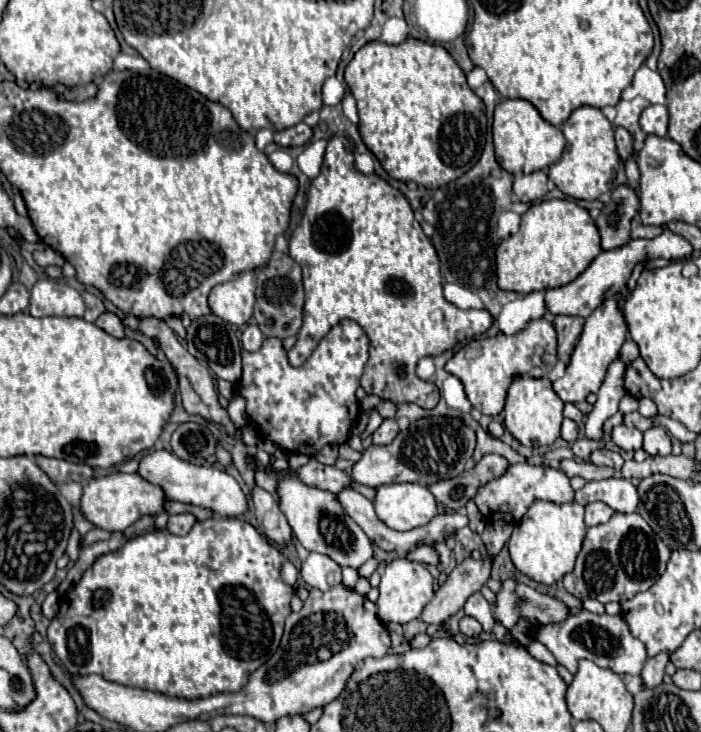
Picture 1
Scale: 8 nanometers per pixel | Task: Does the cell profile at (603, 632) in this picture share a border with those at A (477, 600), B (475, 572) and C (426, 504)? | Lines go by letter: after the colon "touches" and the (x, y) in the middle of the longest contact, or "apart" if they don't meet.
A: apart
B: apart
C: apart

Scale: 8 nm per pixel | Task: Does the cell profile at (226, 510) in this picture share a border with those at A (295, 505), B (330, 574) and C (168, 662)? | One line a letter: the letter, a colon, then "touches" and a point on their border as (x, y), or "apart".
A: apart
B: apart
C: touches (226, 517)

